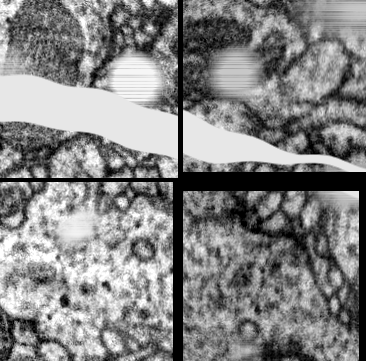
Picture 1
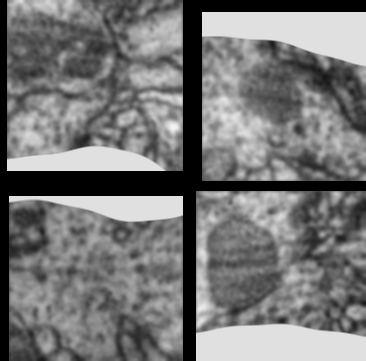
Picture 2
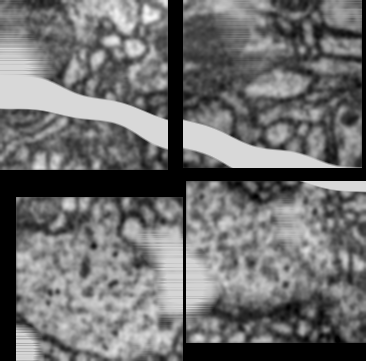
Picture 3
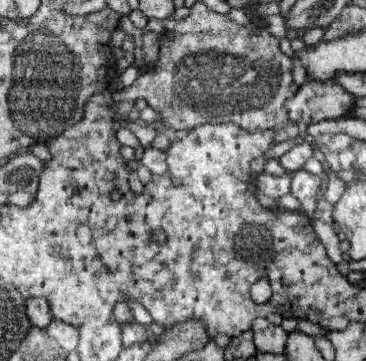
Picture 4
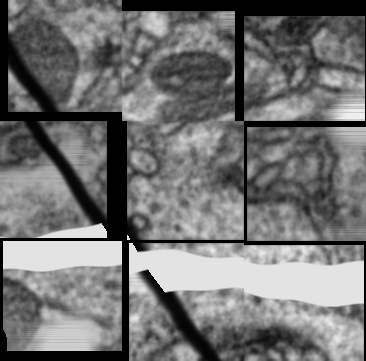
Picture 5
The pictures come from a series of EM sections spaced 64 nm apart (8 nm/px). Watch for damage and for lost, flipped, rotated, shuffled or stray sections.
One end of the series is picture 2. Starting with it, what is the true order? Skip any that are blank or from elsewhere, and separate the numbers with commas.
2, 4, 1, 5, 3

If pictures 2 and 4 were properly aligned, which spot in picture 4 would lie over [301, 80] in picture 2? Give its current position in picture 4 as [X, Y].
[285, 225]

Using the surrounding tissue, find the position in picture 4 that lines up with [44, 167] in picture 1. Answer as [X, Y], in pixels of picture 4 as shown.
[54, 151]

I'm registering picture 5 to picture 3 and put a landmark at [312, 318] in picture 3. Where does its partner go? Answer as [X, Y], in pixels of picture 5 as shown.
[302, 343]

